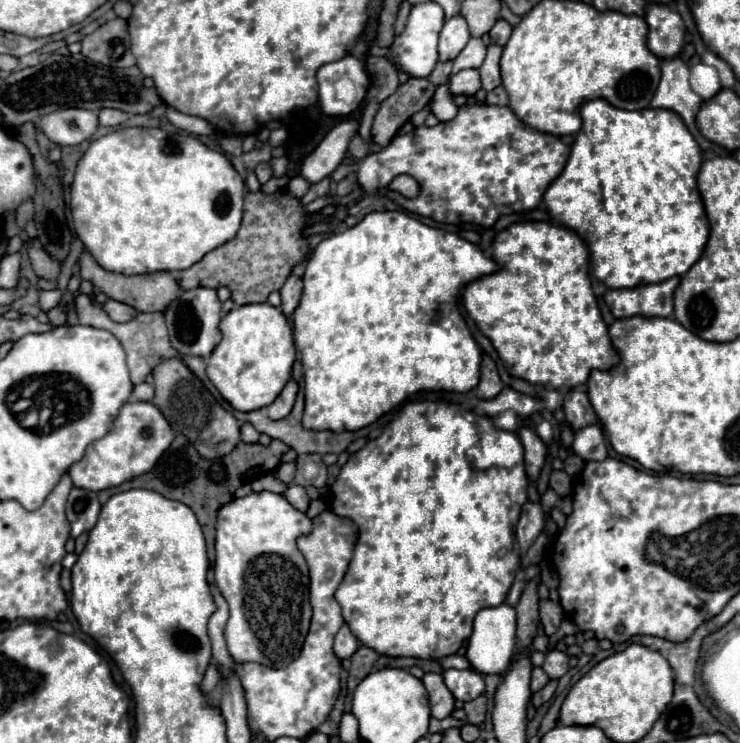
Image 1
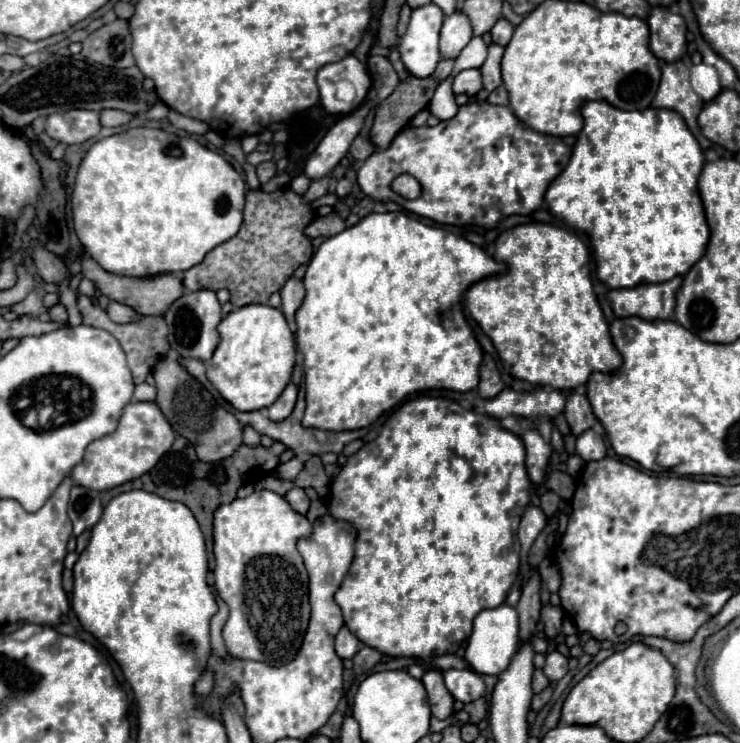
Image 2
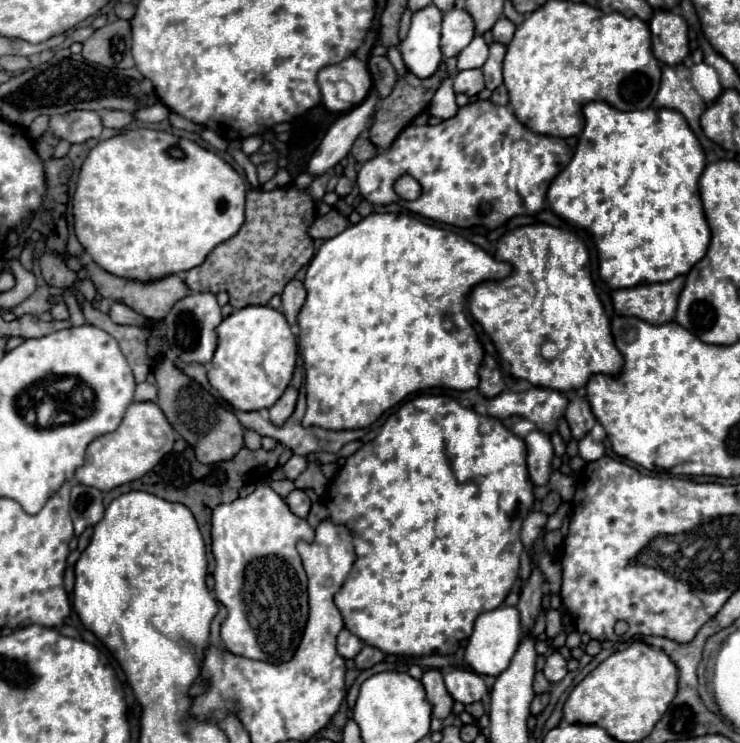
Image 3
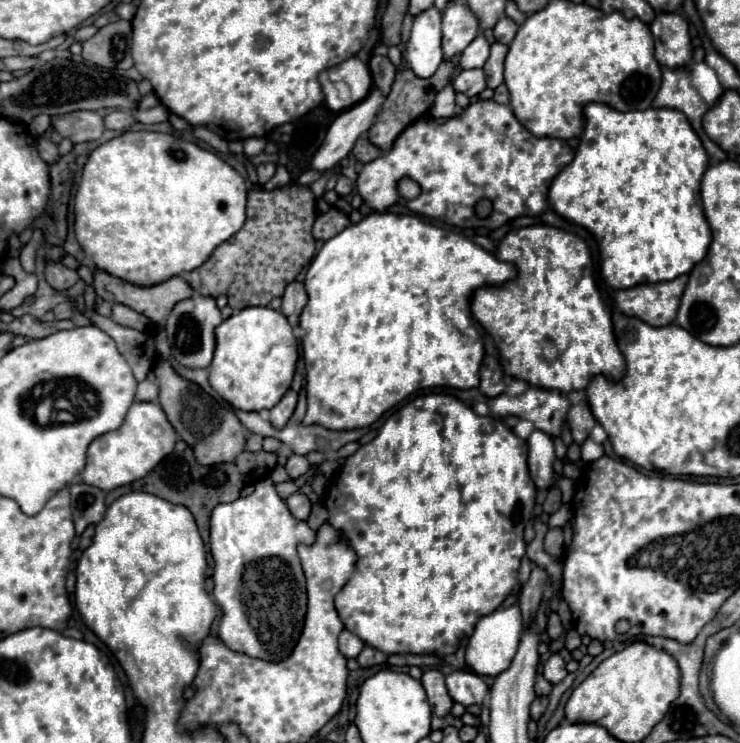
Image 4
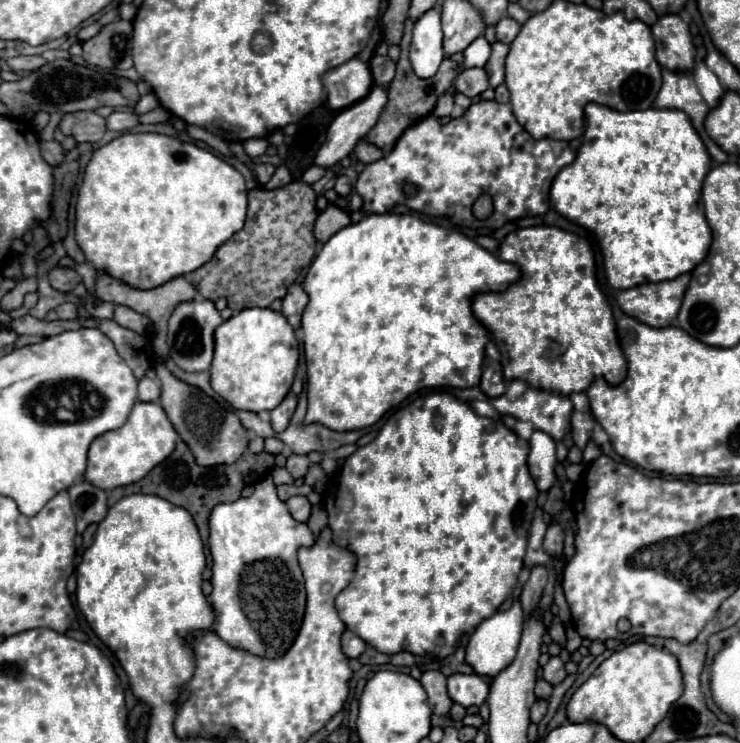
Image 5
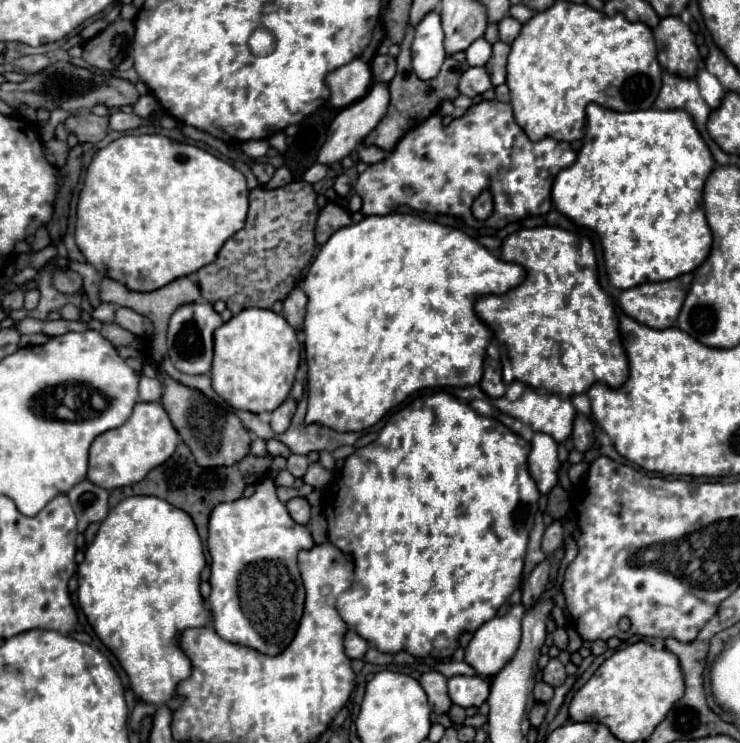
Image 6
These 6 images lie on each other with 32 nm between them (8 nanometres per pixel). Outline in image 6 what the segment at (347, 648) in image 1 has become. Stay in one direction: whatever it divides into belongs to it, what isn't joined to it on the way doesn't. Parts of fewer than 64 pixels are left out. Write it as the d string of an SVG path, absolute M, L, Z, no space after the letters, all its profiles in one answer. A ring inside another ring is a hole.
M346 632L344 636L344 650L348 658L362 658L366 654L366 640L362 636L358 636L356 632Z

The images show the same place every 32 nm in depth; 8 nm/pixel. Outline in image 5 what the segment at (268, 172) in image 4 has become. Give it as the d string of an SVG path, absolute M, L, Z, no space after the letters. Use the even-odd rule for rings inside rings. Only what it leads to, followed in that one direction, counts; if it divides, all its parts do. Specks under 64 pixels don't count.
M258 164L256 168L254 168L254 174L258 176L258 184L266 184L270 178L272 178L272 174L274 174L274 166L272 164Z

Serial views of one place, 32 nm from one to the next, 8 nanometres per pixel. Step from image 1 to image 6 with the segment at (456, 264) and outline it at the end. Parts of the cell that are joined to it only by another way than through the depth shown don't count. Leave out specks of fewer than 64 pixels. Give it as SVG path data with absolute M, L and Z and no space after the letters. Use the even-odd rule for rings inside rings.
M393 212L386 216L364 216L358 224L340 228L330 236L330 240L322 246L318 256L308 268L306 278L300 282L300 288L308 296L306 316L304 316L304 350L306 350L306 362L308 362L308 414L306 424L324 424L338 432L358 432L364 428L374 426L388 410L402 404L410 394L422 390L422 388L440 388L440 386L452 386L452 388L466 388L480 383L483 376L484 354L486 346L492 340L492 330L476 316L474 302L480 296L486 294L504 294L508 288L514 288L524 280L524 270L518 264L504 262L498 256L494 256L490 250L480 246L476 240L466 236L462 230L440 226L436 222L428 222L414 213Z

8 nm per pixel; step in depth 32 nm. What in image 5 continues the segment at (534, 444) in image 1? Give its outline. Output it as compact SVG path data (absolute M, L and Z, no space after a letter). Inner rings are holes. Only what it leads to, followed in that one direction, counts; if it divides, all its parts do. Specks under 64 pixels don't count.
M534 432L530 436L530 454L528 454L528 468L538 486L538 490L546 492L556 482L554 466L556 466L556 446L552 436L546 432Z

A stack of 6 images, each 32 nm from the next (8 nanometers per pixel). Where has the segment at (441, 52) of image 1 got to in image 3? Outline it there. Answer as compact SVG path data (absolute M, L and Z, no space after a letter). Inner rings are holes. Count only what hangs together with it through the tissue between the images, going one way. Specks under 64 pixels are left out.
M454 6L448 14L444 14L442 20L442 38L440 38L440 50L444 58L458 56L474 38L472 32L472 18L464 8Z

